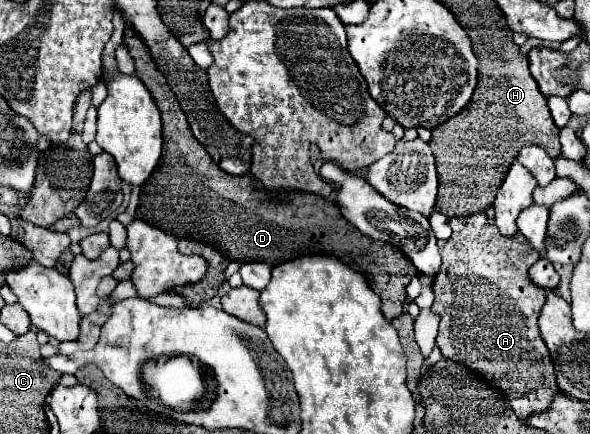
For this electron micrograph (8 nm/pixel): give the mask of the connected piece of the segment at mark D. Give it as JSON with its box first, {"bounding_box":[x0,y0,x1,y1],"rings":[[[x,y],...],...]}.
{"bounding_box":[124,26,416,320],"rings":[[[126,26],[124,32],[124,44],[130,50],[130,56],[134,58],[136,76],[144,82],[144,86],[150,90],[160,114],[162,114],[162,136],[164,136],[164,152],[160,158],[160,164],[152,172],[152,176],[142,184],[140,192],[140,204],[136,210],[136,218],[172,234],[174,238],[186,238],[186,240],[200,240],[210,246],[214,246],[218,252],[222,252],[228,260],[236,262],[266,262],[270,266],[278,266],[282,262],[308,256],[308,254],[326,254],[336,256],[352,270],[366,276],[370,288],[380,296],[382,300],[382,314],[388,320],[398,318],[402,314],[404,302],[406,302],[406,286],[416,276],[416,268],[392,244],[372,240],[358,232],[350,222],[346,222],[338,210],[338,206],[322,196],[314,196],[300,190],[268,190],[258,180],[254,180],[250,174],[246,176],[230,176],[224,170],[220,170],[202,144],[192,136],[186,116],[180,110],[180,104],[170,90],[166,78],[162,72],[158,72],[154,60],[150,58],[150,52],[146,50],[144,42],[134,34],[130,26]]]}

